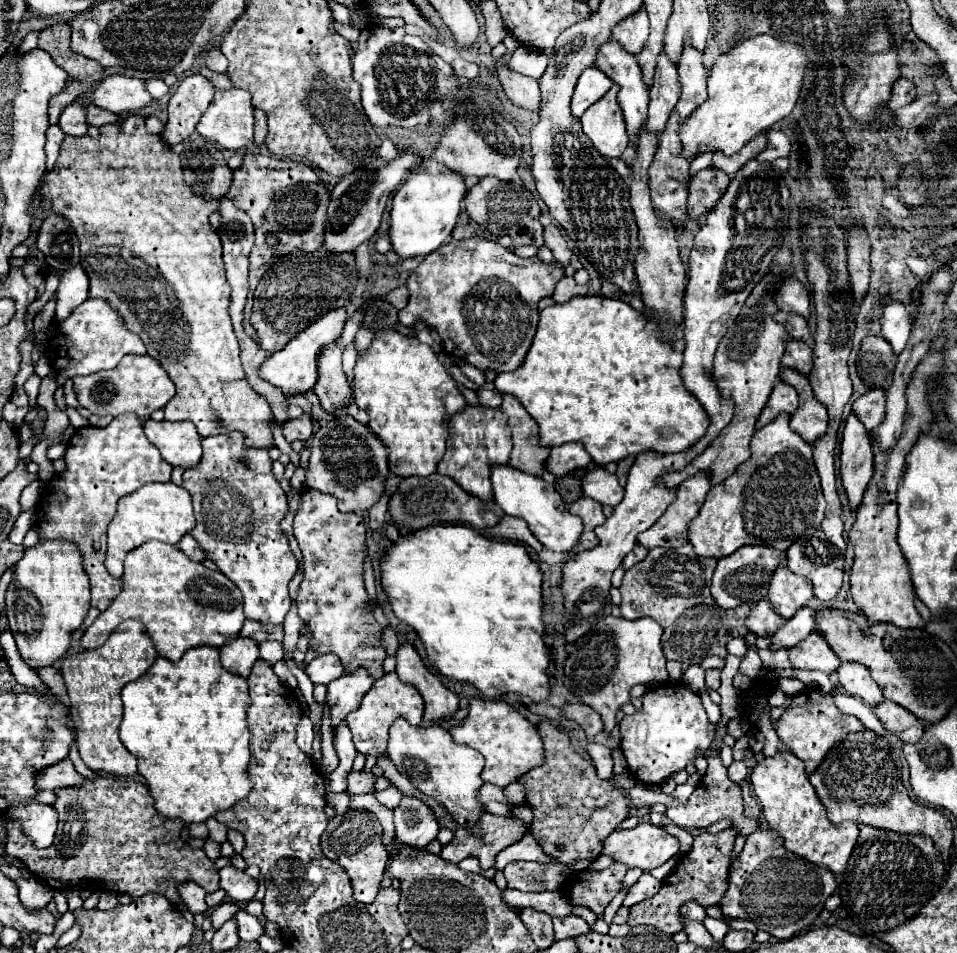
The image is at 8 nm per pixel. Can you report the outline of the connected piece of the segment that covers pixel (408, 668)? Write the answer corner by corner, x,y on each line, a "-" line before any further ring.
408,642
400,644
396,652
396,674
404,684
412,684
422,694
426,720
440,720
456,712
458,696
426,668
418,650

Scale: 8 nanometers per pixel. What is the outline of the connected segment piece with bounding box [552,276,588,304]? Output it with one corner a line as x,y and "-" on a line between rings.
564,276
564,278
560,280
560,284
556,284
556,290
554,290
552,298
554,298
556,304
564,304
564,302
572,300
574,296
586,296
586,292
588,292
586,286
578,286
578,284
574,282
574,278

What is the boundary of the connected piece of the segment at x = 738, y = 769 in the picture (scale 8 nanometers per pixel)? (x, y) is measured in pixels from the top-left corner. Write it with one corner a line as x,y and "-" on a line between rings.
744,760
732,762
732,766
728,768
728,776
730,776
736,784
740,784
740,782
746,778
746,774
748,774
748,766
746,766

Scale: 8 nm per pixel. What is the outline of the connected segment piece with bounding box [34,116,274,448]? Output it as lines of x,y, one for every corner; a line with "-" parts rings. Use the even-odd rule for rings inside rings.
128,116
128,120
124,120
122,124
102,126
100,130
102,130
102,134
98,138
93,138
89,135
83,137
67,135
64,138
62,148
60,148
60,156
56,160
56,168
44,178
44,182
42,182
40,190
38,190
38,202
34,204
34,216
38,220
46,220
50,214
60,214
62,218
66,218
72,224
72,230
76,232
76,236
80,240
80,254
82,254
82,262
80,264
82,264
84,272
90,278
90,298
104,298
104,300
108,300
110,306
116,308
116,312
122,316
122,322
124,322
126,330
130,330
132,334
142,338
148,354
162,364
162,368
168,372
168,376
176,384
174,398
164,406
164,412
166,412
168,420
172,420
172,422
176,422
176,420
190,420
196,426
200,436
214,436
214,434
226,434
226,432
232,432
232,430
240,430
246,436
246,444
248,446
270,448
274,444
272,432
268,428
268,422
272,420
272,410
270,410
268,402
260,394
256,394
250,388
248,380
246,380
246,374
242,370
240,356
238,356
240,354
238,340
234,336
230,314
228,314
230,286
226,282
226,268
224,268
224,260
222,260
222,246
220,246
220,238
218,238
216,230
210,226
210,216
218,210
218,200
204,198
202,194
194,194
192,186
184,182
178,154
174,154
172,148
168,144
164,144
158,136
146,132
142,116
-
44,200
50,200
50,208
44,208

